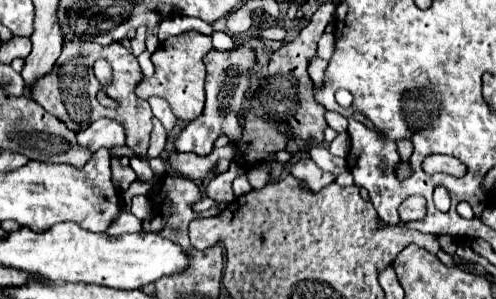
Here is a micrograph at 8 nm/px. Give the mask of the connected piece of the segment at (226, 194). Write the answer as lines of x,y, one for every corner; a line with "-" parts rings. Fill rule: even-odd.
232,162
232,166
230,166
228,172
220,174
220,176
214,176
214,178
208,182
208,186
206,186
206,196
212,198
214,202
226,202
226,204
230,204
230,202
236,198
234,192
232,192
232,180
234,180
238,174
244,174
244,170
242,170
236,162

